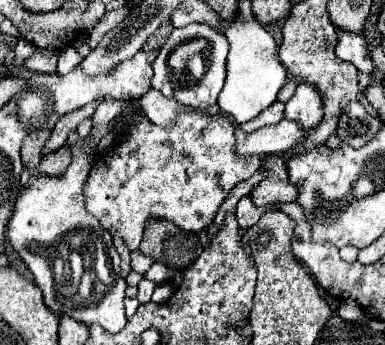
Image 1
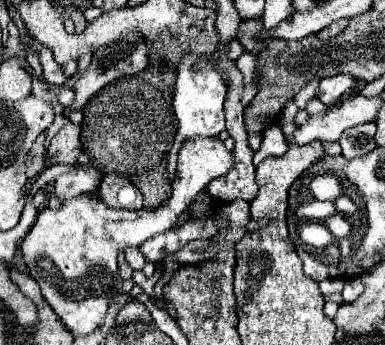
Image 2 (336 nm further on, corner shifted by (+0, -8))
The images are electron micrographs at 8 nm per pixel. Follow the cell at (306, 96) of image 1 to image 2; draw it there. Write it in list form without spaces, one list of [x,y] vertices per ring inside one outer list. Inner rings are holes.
[[[346,74],[322,78],[322,80],[318,82],[316,98],[318,98],[324,106],[334,106],[352,86],[354,86],[354,78],[352,78],[352,76],[346,76]]]

